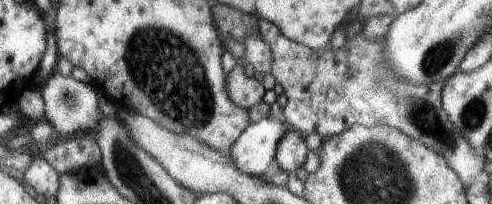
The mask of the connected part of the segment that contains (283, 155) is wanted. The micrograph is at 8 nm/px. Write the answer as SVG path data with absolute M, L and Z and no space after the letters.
M290 130L276 147L275 158L279 168L288 173L296 172L303 166L309 152L306 141L300 133Z

